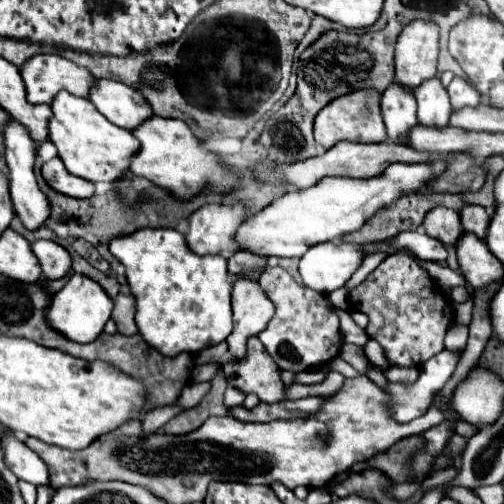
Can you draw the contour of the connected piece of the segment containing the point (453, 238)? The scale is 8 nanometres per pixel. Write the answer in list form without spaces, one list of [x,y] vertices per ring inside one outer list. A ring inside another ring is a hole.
[[[436,206],[434,210],[428,212],[428,216],[424,218],[424,230],[428,236],[432,236],[448,246],[456,246],[458,238],[464,232],[458,214],[444,206]]]

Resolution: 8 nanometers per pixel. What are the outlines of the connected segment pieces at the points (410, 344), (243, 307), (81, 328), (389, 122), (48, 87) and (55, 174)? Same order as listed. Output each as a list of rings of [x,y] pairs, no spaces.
[[[404,250],[388,256],[356,290],[350,292],[350,306],[368,316],[368,336],[382,344],[394,366],[418,367],[442,352],[446,330],[454,322],[454,310],[440,286]]]
[[[238,278],[232,290],[232,310],[234,310],[234,332],[226,338],[230,360],[242,360],[246,356],[248,338],[258,336],[266,330],[274,306],[262,292],[258,282],[248,278]]]
[[[72,274],[66,286],[52,296],[52,302],[46,310],[46,318],[48,324],[60,334],[66,334],[68,340],[86,344],[86,342],[94,342],[102,334],[104,324],[110,320],[112,308],[114,302],[108,298],[108,294],[104,294],[104,290],[94,280],[84,278],[82,274]]]
[[[390,84],[382,94],[382,116],[388,130],[388,142],[408,144],[408,134],[418,124],[414,94],[402,90],[398,84]]]
[[[56,54],[30,58],[20,74],[28,90],[28,102],[32,104],[52,104],[52,98],[56,98],[60,90],[88,98],[92,86],[96,84],[96,78],[88,70]]]
[[[52,158],[44,162],[42,176],[60,194],[66,194],[72,198],[90,198],[94,194],[94,184],[70,174],[60,158]]]

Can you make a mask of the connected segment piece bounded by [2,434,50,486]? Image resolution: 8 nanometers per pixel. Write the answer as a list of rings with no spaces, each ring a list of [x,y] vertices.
[[[6,434],[2,438],[2,446],[4,446],[4,452],[6,452],[6,464],[8,464],[8,468],[20,480],[32,482],[34,486],[50,486],[48,466],[38,458],[36,452],[32,452],[18,438],[12,438],[12,434]]]

